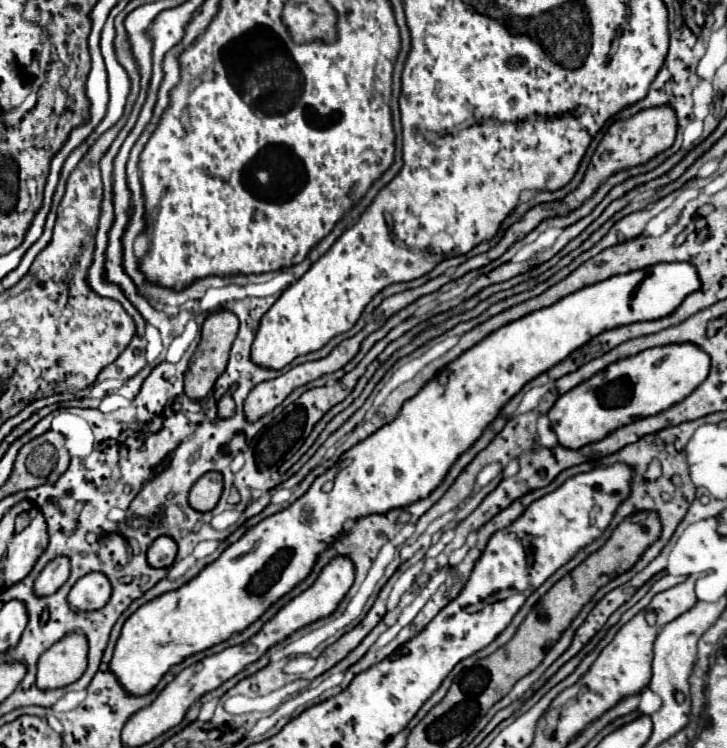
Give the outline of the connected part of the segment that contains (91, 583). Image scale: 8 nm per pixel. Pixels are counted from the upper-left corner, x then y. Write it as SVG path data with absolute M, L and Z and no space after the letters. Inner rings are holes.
M94 571L80 577L74 583L74 587L70 589L68 601L76 611L94 611L108 603L110 593L112 593L112 587L108 577L100 571Z

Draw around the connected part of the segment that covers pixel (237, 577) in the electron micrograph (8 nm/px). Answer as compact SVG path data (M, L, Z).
M656 263L638 271L608 277L600 283L582 287L550 307L528 313L484 337L480 343L464 351L458 359L448 363L446 385L442 383L444 369L430 379L412 399L408 399L398 417L382 425L376 433L366 437L348 449L336 465L324 475L316 477L310 489L296 499L290 507L262 519L258 525L248 529L236 543L232 543L216 561L206 565L194 579L182 587L162 593L152 601L144 603L134 611L122 627L118 637L110 671L118 677L122 687L132 695L150 693L162 675L186 657L204 651L216 643L226 641L230 635L244 631L254 623L274 601L294 589L302 579L308 577L320 551L328 547L340 533L346 519L358 519L370 513L386 513L396 507L408 507L410 503L428 497L444 479L452 463L482 435L482 431L496 419L500 409L534 377L548 371L556 363L564 361L572 351L588 343L592 337L606 329L630 325L636 321L654 321L670 315L686 295L702 287L696 267L690 263Z

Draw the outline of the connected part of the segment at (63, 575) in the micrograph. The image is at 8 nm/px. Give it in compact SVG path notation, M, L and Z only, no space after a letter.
M60 555L56 559L52 559L40 573L40 577L34 583L36 595L44 597L44 595L52 595L60 589L62 583L66 583L70 575L70 559L66 555Z

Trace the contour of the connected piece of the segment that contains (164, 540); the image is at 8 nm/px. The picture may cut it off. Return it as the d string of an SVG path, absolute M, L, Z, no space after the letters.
M162 535L148 547L148 563L152 567L170 567L176 553L178 553L176 541L168 539L168 535Z

